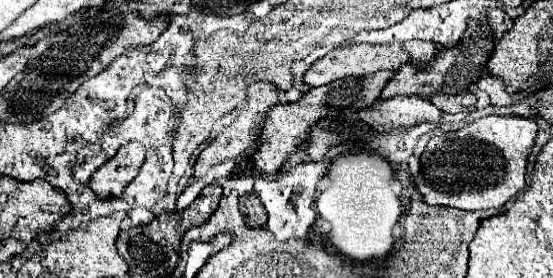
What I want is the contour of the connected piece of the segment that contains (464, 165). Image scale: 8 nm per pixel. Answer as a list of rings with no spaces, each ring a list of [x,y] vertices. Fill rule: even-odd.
[[[481,117],[467,127],[429,139],[421,169],[413,179],[427,205],[457,207],[463,211],[503,207],[525,187],[525,165],[535,143],[537,123],[523,117]]]

